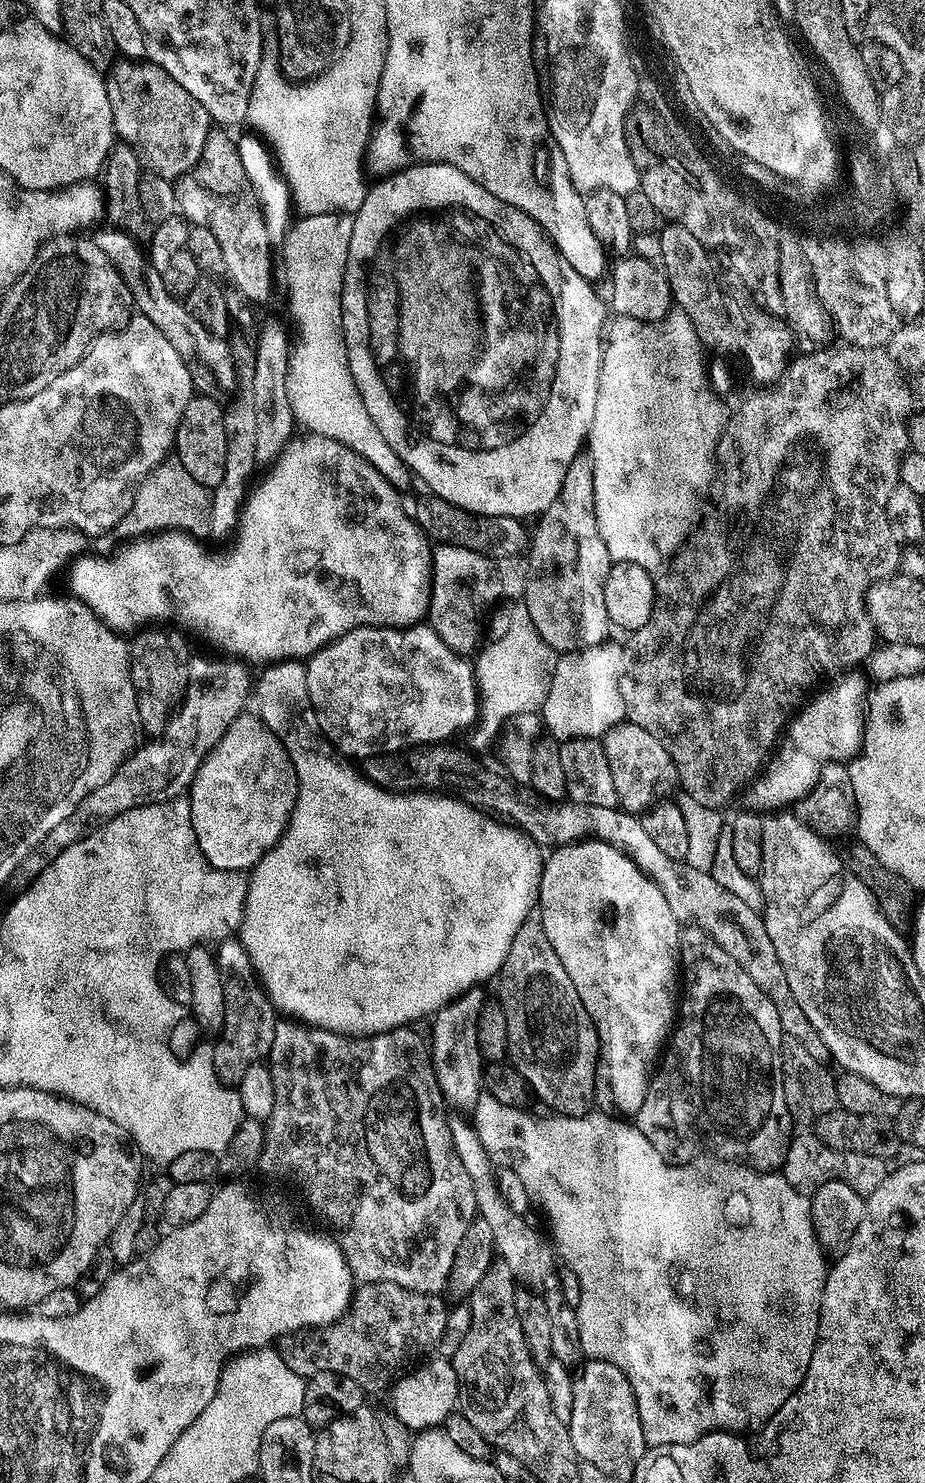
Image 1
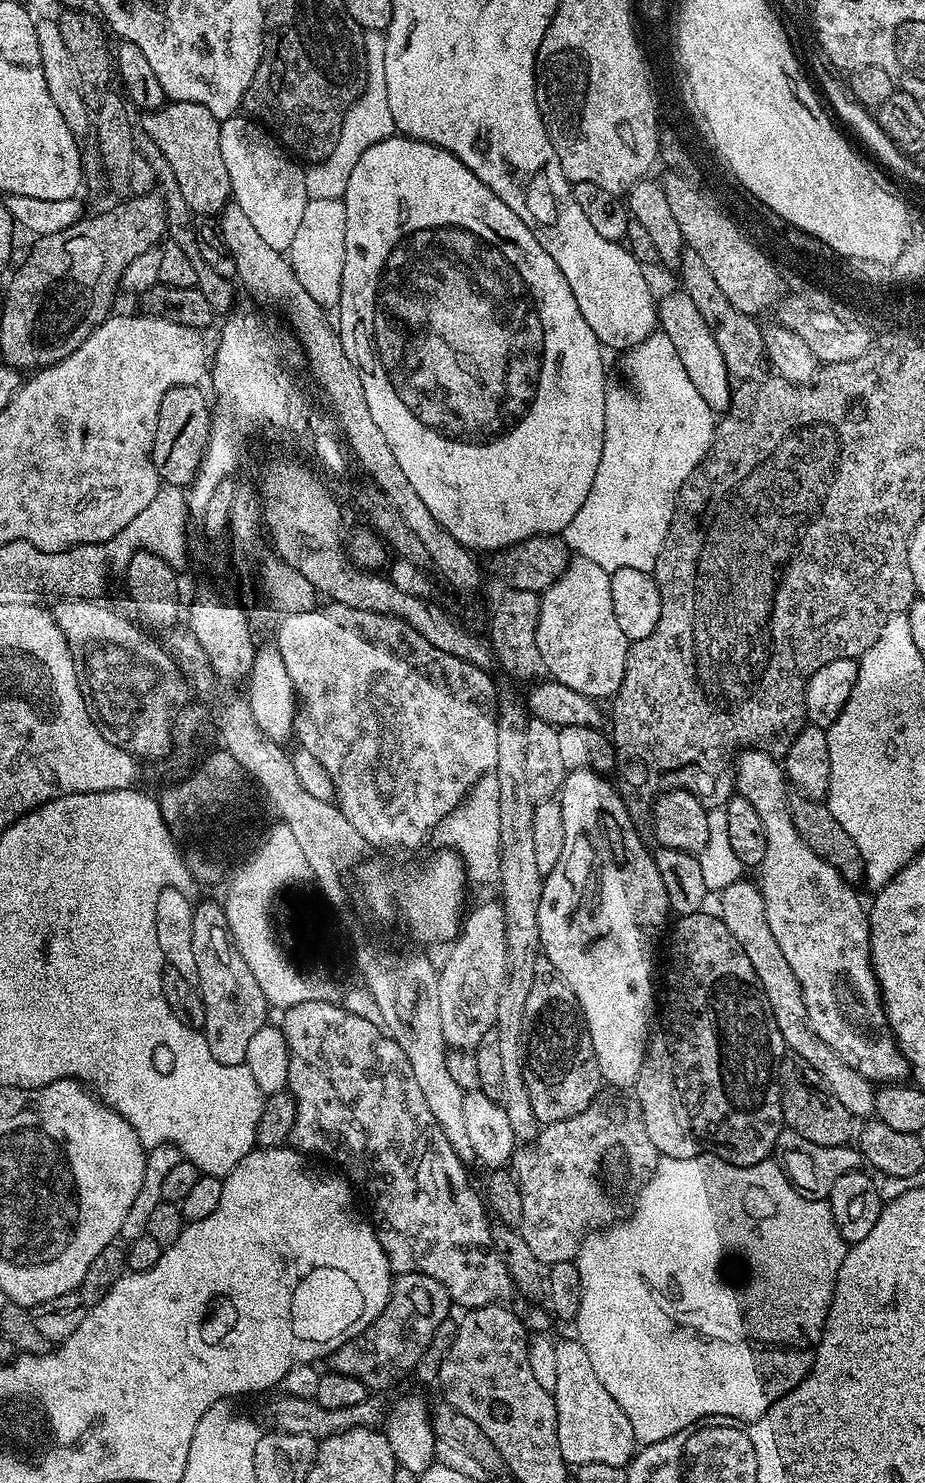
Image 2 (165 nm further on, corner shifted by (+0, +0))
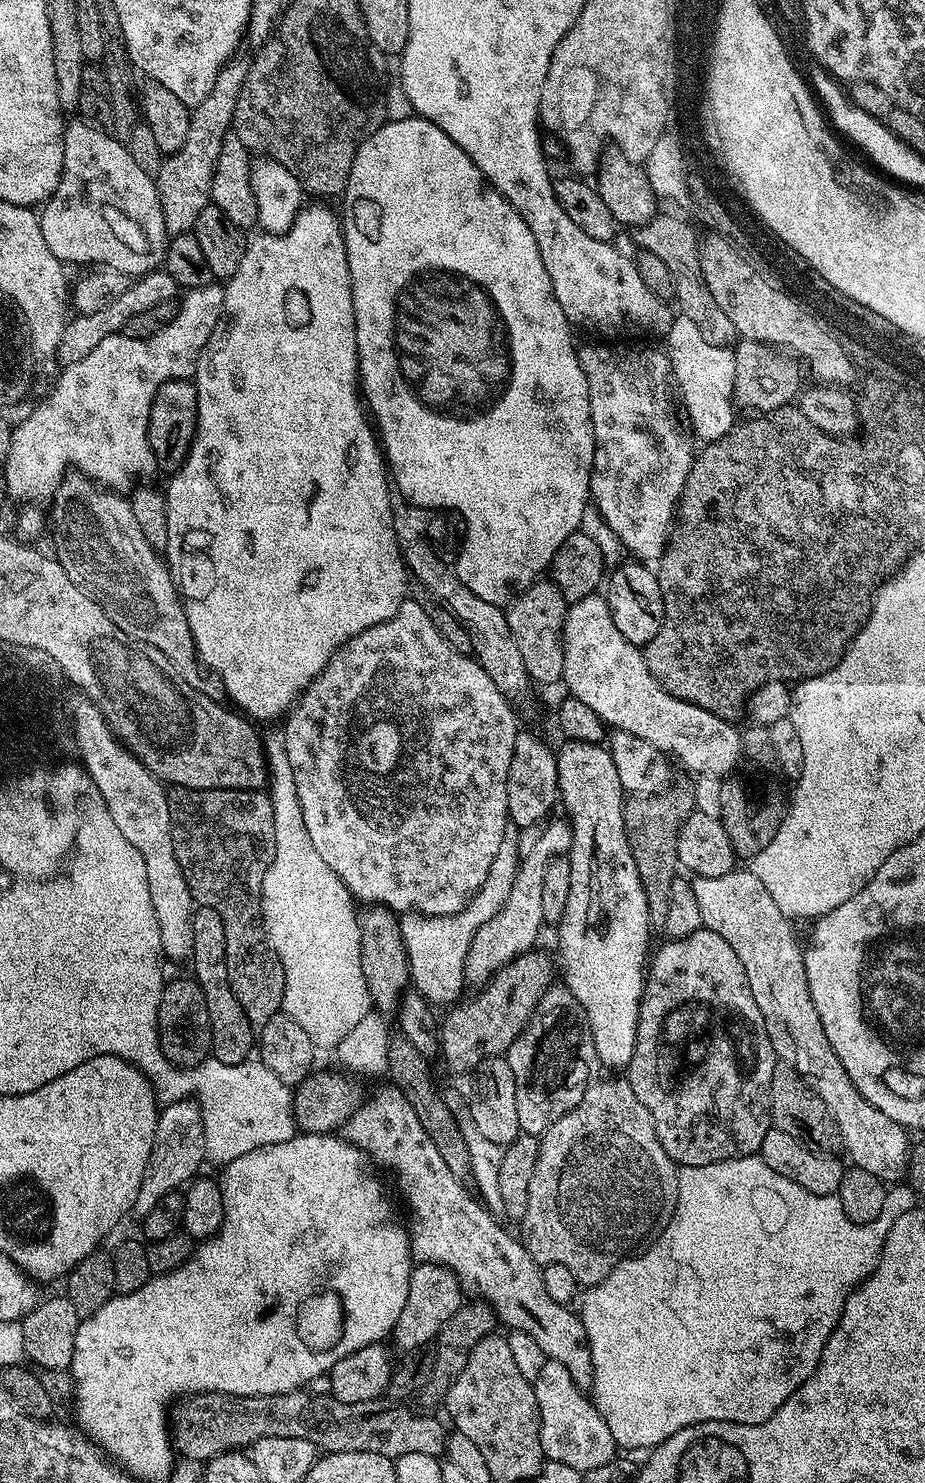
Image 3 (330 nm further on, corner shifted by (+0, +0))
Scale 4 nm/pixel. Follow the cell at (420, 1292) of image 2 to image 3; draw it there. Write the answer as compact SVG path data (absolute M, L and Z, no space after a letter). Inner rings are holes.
M417 1263L410 1274L410 1294L406 1294L406 1306L402 1306L402 1314L398 1314L398 1322L392 1327L391 1339L396 1340L404 1354L431 1345L442 1326L454 1318L465 1300L466 1292L460 1287L460 1280L446 1266Z

